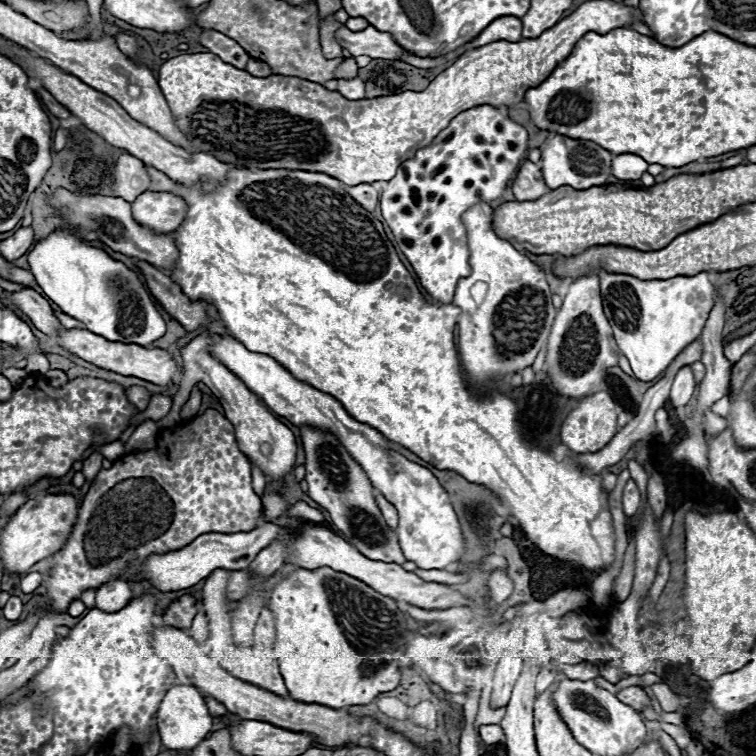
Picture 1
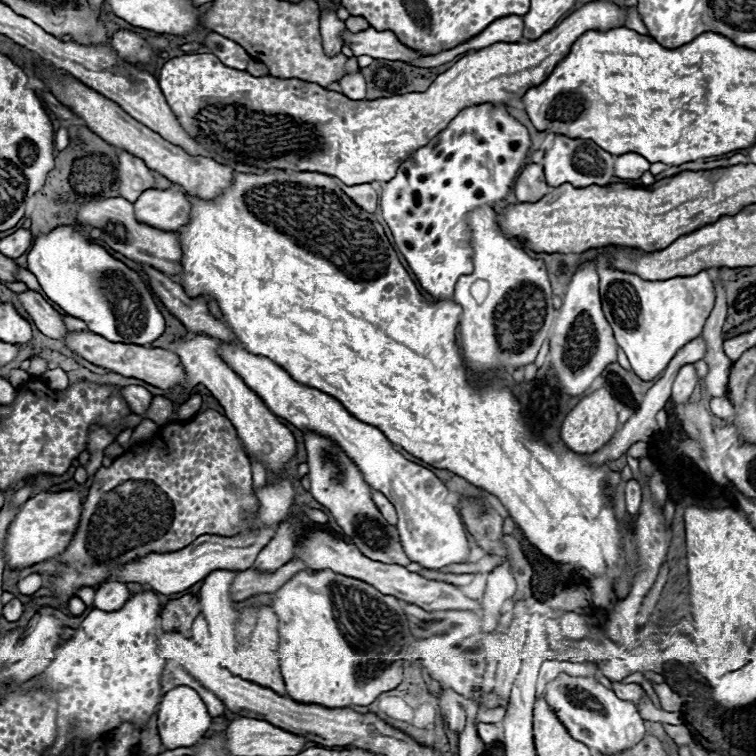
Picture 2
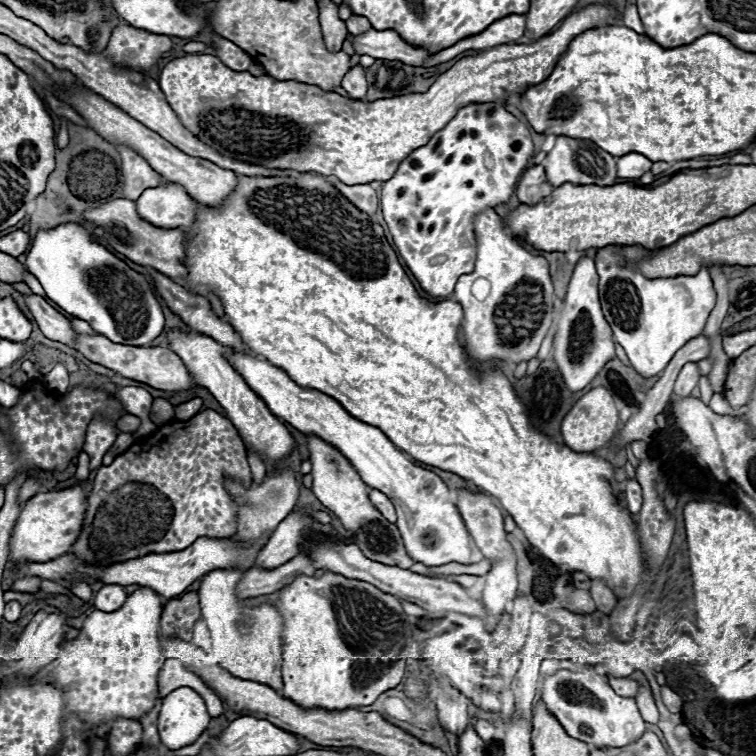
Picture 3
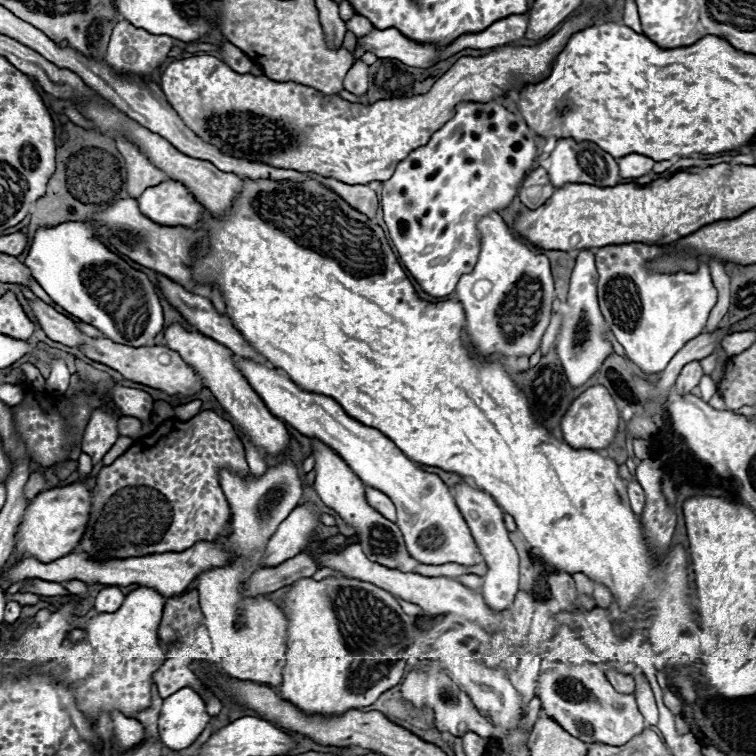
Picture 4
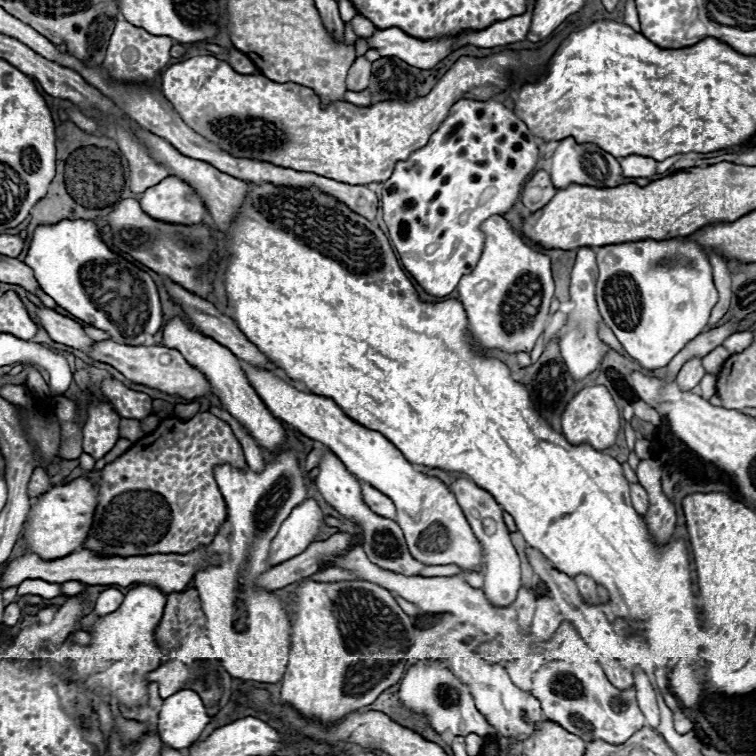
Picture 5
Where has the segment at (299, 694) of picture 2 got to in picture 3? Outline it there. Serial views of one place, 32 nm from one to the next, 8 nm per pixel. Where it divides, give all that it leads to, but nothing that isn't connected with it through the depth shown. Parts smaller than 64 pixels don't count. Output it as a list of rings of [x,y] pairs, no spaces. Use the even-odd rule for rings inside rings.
[[[326,572],[318,578],[306,574],[296,576],[280,588],[274,606],[284,620],[284,698],[292,698],[300,706],[346,710],[370,706],[382,692],[402,682],[404,670],[386,670],[414,642],[412,626],[398,598],[376,590],[368,582]]]

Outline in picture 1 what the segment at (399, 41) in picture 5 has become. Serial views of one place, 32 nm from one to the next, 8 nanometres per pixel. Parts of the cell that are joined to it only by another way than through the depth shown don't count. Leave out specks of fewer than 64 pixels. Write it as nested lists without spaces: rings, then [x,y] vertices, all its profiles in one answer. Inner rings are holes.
[[[340,26],[334,32],[338,44],[348,50],[352,56],[366,54],[370,58],[398,58],[402,52],[406,52],[402,46],[398,46],[390,34],[378,32],[376,28],[368,26],[362,32],[352,32],[346,26]]]

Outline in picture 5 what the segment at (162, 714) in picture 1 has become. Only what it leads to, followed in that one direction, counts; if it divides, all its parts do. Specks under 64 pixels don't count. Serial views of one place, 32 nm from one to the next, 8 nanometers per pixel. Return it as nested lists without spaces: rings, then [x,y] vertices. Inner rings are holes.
[[[188,688],[168,696],[158,718],[158,734],[162,742],[174,750],[188,748],[202,734],[210,716],[202,698]]]

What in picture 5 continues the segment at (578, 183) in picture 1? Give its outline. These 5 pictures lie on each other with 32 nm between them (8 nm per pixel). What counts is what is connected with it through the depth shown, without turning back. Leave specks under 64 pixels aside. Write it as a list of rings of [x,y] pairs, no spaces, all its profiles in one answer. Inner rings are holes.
[[[564,138],[558,142],[558,148],[554,150],[554,154],[550,158],[548,172],[550,172],[552,184],[556,188],[564,188],[568,184],[588,184],[588,186],[596,186],[596,188],[614,188],[614,186],[624,184],[620,164],[612,154],[600,150],[596,144],[590,144],[590,142],[578,144],[578,142],[574,142],[574,138]]]

